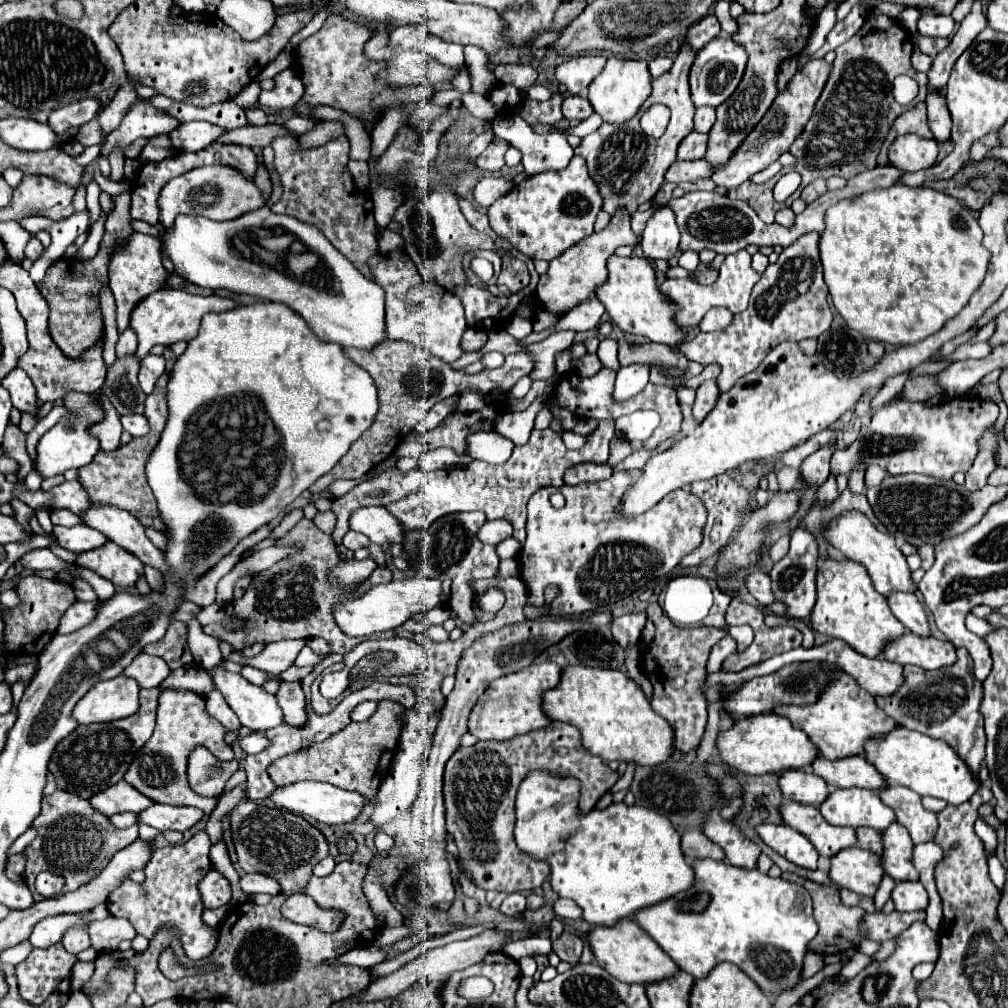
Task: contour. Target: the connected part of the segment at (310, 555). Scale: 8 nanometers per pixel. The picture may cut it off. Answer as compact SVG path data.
M303 518L289 532L289 538L291 544L303 546L301 552L295 552L293 556L277 562L273 568L267 568L265 572L253 576L247 592L239 600L233 600L225 606L229 608L229 612L237 614L239 620L245 620L245 624L237 632L229 632L227 628L221 628L221 624L209 624L203 630L219 640L227 640L237 650L255 642L319 636L327 640L331 652L349 652L355 644L363 640L343 634L337 624L333 624L331 610L343 594L327 592L327 536L321 534L311 520Z

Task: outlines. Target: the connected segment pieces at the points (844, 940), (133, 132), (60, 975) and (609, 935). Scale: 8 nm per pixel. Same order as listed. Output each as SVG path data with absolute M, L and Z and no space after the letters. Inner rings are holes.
M783 874L783 878L801 884L803 888L807 888L807 892L813 898L813 916L815 916L815 920L819 924L819 932L809 942L809 950L811 952L817 952L817 954L837 954L861 944L861 936L857 932L857 924L859 924L861 916L865 914L865 910L857 908L857 906L845 906L845 904L841 904L841 900L839 900L839 888L837 886L833 886L833 884L821 886L821 884L815 884L811 880L805 880L801 876L795 876L795 874Z
M137 100L129 112L125 114L121 126L107 134L107 142L101 146L101 154L95 158L94 162L99 162L101 158L107 158L115 148L129 148L137 138L149 138L157 134L169 134L173 128L177 128L179 122L171 116L167 116L163 110L153 108L151 104Z
M63 944L33 948L33 952L15 966L21 998L29 1004L43 1004L53 992L71 992L71 968L77 958L65 952Z
M633 918L621 920L621 924L613 924L613 928L593 928L587 934L587 944L593 950L595 962L605 968L609 974L619 978L621 982L657 982L667 976L673 976L677 972L677 964L657 946L655 940L651 940L649 934L645 934Z

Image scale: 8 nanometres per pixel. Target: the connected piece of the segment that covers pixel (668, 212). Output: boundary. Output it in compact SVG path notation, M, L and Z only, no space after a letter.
M663 206L649 218L647 228L641 236L641 248L643 256L649 262L655 262L659 258L671 260L675 256L679 248L679 228L675 224L671 208Z

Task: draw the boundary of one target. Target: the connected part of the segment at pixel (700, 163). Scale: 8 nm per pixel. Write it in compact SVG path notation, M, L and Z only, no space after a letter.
M693 160L693 162L675 162L673 166L669 166L665 180L673 182L673 184L681 184L681 182L695 182L699 178L711 178L713 176L713 168L709 168L707 160Z

